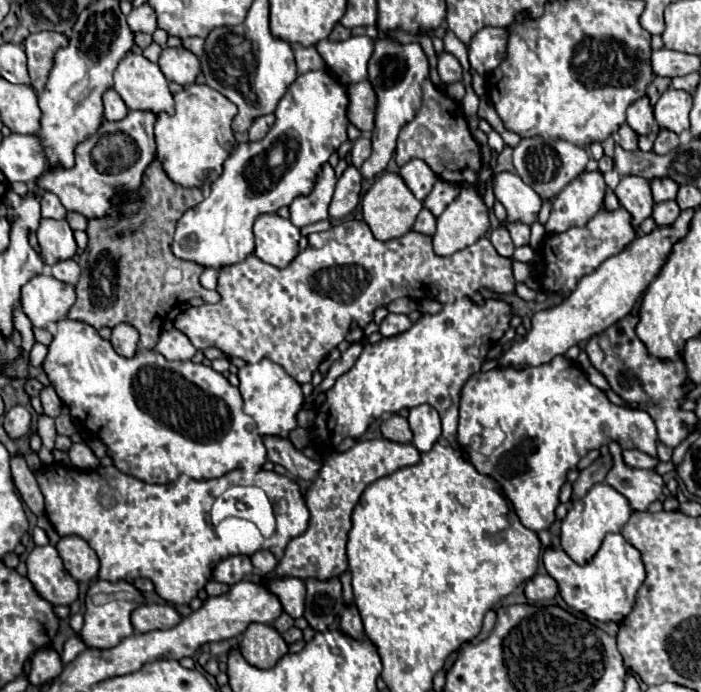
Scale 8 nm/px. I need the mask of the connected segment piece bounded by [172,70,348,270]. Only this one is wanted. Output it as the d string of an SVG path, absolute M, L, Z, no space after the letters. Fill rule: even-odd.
M316 70L298 76L280 98L274 110L276 122L266 138L240 144L226 160L222 176L212 184L210 196L178 220L172 244L174 256L218 270L250 256L254 252L254 220L260 214L288 206L294 196L310 192L318 168L348 140L346 106L346 88L330 72Z

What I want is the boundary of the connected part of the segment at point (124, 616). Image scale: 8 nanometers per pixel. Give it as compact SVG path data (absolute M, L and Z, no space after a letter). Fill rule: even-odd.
M96 580L86 596L86 614L84 614L84 626L78 632L80 640L88 646L88 648L98 648L98 650L108 650L120 644L122 638L132 636L132 624L130 624L130 614L134 608L142 606L144 598L142 594L128 582L106 582L106 580ZM94 594L108 594L114 596L110 598L106 604L94 604L92 596Z

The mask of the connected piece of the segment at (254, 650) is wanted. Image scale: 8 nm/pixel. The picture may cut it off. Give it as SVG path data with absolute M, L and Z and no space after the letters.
M250 624L240 636L242 656L256 668L272 668L284 654L288 644L270 624Z

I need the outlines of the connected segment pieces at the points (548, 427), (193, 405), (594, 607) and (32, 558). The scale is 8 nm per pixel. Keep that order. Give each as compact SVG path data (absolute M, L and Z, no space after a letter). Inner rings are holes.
M556 356L550 364L542 364L542 368L526 368L526 372L494 372L494 368L478 372L462 390L458 442L468 450L478 472L502 486L520 522L534 532L552 526L558 492L566 482L568 470L590 450L608 446L614 440L621 444L622 450L638 449L656 456L656 428L652 418L646 412L612 404L564 356ZM484 410L498 412L498 424L506 434L504 444L490 456L470 450L472 436L482 430L480 412Z
M64 318L58 322L58 334L48 344L42 370L70 414L108 448L112 464L120 472L146 484L168 484L180 474L194 480L208 480L238 468L258 472L266 462L262 436L258 434L254 420L242 410L240 390L206 364L166 360L156 350L140 348L132 358L124 358L94 328Z
M608 534L594 554L594 558L586 564L576 564L568 558L568 554L560 546L544 548L544 568L558 582L560 594L568 606L574 610L600 620L600 622L622 622L624 616L634 606L634 596L646 578L646 570L640 558L640 552L630 546L622 534Z
M36 546L26 558L26 566L28 580L46 602L72 604L78 598L78 584L64 570L54 546Z

